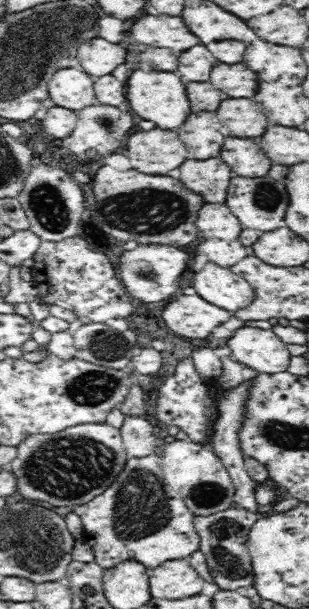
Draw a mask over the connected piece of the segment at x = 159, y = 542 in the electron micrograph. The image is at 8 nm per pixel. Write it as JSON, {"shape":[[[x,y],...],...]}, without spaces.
{"shape":[[[154,452],[144,457],[129,457],[120,475],[104,493],[72,511],[79,515],[83,540],[72,547],[74,560],[95,561],[105,570],[121,561],[134,560],[154,569],[170,560],[187,558],[200,547],[200,536],[194,528],[195,515],[181,497],[172,493],[165,483],[163,457]]]}

